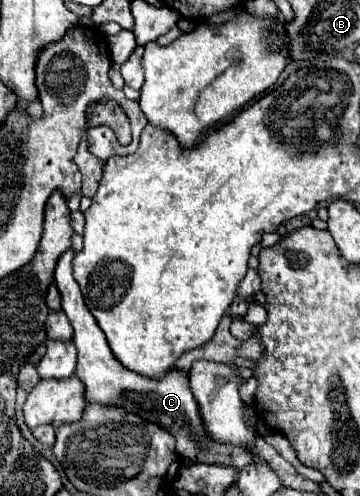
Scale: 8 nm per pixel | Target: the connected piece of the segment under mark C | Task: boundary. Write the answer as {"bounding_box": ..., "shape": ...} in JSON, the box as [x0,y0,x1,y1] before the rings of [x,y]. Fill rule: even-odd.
{"bounding_box":[54,249,254,469],"shape":[[[68,249],[60,255],[54,281],[58,285],[58,291],[62,295],[62,311],[66,313],[68,321],[74,327],[74,345],[78,351],[78,365],[76,365],[76,377],[84,383],[84,397],[88,403],[100,403],[100,405],[114,405],[132,411],[134,415],[156,423],[164,431],[176,437],[176,449],[182,457],[198,459],[202,463],[216,463],[216,465],[226,465],[234,469],[242,469],[254,461],[250,451],[242,451],[236,447],[226,447],[226,445],[216,445],[208,439],[204,433],[196,401],[192,397],[192,391],[188,389],[188,373],[180,371],[170,371],[166,379],[142,379],[142,375],[134,375],[132,371],[126,371],[114,355],[110,355],[110,347],[106,347],[106,337],[94,323],[94,317],[84,305],[82,291],[72,275],[72,259],[74,251]]]}

